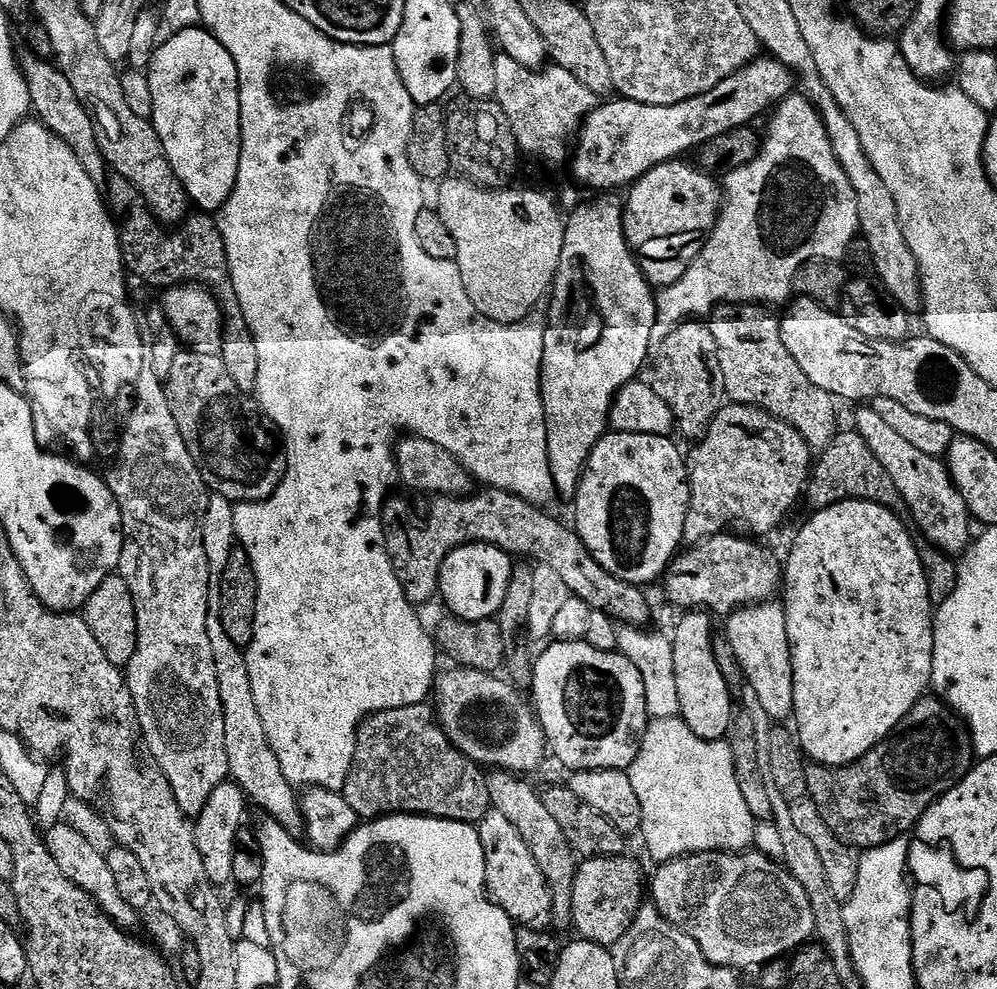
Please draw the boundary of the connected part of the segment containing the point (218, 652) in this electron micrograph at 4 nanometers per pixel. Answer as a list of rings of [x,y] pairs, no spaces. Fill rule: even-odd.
[[[222,630],[210,631],[210,644],[222,697],[223,717],[226,718],[226,756],[231,779],[251,803],[253,800],[258,807],[265,808],[271,819],[278,821],[290,835],[299,837],[305,831],[304,813],[300,810],[297,789],[284,776],[282,766],[266,738],[265,726],[254,702],[253,686],[250,685],[247,655]]]

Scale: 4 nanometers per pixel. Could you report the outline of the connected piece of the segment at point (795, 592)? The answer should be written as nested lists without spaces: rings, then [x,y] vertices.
[[[843,500],[837,504],[832,504],[828,508],[821,508],[813,511],[813,516],[805,522],[800,528],[800,533],[796,536],[796,541],[792,544],[792,549],[788,552],[788,564],[782,568],[782,607],[786,614],[786,630],[788,631],[788,645],[790,646],[790,654],[792,655],[792,681],[794,682],[794,731],[799,739],[800,746],[804,750],[805,757],[809,761],[824,764],[827,768],[841,768],[843,764],[852,764],[855,760],[860,760],[866,755],[871,748],[878,746],[884,739],[892,733],[898,726],[898,722],[902,722],[902,718],[906,718],[910,714],[910,710],[919,700],[925,699],[926,693],[929,691],[932,682],[932,659],[934,658],[934,605],[930,597],[928,597],[928,572],[924,564],[920,561],[920,552],[916,549],[916,544],[912,541],[912,536],[908,533],[908,528],[892,513],[891,507],[883,504],[876,504],[873,500]]]

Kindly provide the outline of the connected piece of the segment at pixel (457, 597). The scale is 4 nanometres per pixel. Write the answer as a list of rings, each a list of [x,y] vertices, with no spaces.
[[[463,544],[442,562],[439,595],[458,620],[490,620],[499,613],[510,586],[513,557],[495,544]]]

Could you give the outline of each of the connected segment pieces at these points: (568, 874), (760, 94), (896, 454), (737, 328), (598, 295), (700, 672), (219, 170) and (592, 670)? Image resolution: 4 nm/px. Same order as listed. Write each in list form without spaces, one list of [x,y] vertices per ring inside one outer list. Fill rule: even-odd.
[[[492,770],[487,773],[488,789],[492,799],[492,808],[506,814],[510,822],[514,822],[514,830],[522,834],[526,846],[530,846],[530,854],[534,854],[534,862],[544,875],[548,889],[552,892],[552,910],[557,917],[565,922],[572,918],[572,887],[578,867],[578,857],[572,851],[572,843],[568,841],[567,834],[558,826],[558,822],[546,810],[546,802],[542,802],[540,792],[527,784],[523,775],[503,770]]]
[[[757,58],[718,82],[714,90],[674,106],[650,106],[623,98],[601,103],[583,120],[570,160],[572,172],[582,183],[596,188],[592,190],[627,189],[654,166],[683,157],[691,148],[698,150],[718,134],[749,127],[764,111],[787,101],[792,84],[794,88],[792,69],[773,58]]]
[[[872,407],[861,408],[864,409],[856,416],[855,431],[859,432],[860,437],[870,446],[870,450],[874,450],[874,458],[882,462],[886,474],[890,474],[902,504],[912,511],[921,534],[934,547],[941,548],[952,556],[959,557],[967,552],[974,524],[962,494],[952,483],[952,475],[948,472],[947,463],[930,454],[922,454],[922,450],[917,450],[910,442],[905,442]]]
[[[725,304],[717,307],[711,317],[710,330],[714,334],[714,342],[718,342],[718,362],[722,366],[727,399],[737,404],[753,405],[778,420],[785,420],[791,428],[802,434],[809,448],[823,450],[838,435],[837,401],[826,390],[814,386],[814,382],[810,382],[806,374],[802,374],[802,366],[798,366],[794,358],[790,358],[790,350],[786,350],[786,342],[782,342],[779,319],[775,315],[772,317],[767,311],[771,312],[764,306]]]
[[[596,194],[593,200],[586,199],[579,206],[571,209],[564,225],[564,245],[562,246],[562,258],[558,262],[556,281],[550,289],[548,304],[548,320],[544,329],[544,357],[540,363],[540,393],[544,403],[544,417],[546,418],[546,438],[548,439],[548,465],[552,471],[552,477],[556,483],[557,493],[575,493],[576,485],[580,483],[580,477],[584,471],[586,461],[594,450],[594,446],[609,431],[610,425],[608,415],[612,409],[614,398],[627,384],[633,383],[640,371],[645,371],[650,360],[650,353],[653,351],[650,346],[650,330],[656,325],[656,297],[653,285],[642,274],[640,263],[632,255],[632,247],[624,233],[624,209],[625,201],[620,200],[616,194]]]
[[[688,610],[683,613],[684,616],[680,620],[680,625],[676,628],[676,636],[673,635],[671,637],[672,649],[674,650],[674,678],[678,682],[678,686],[676,687],[674,693],[674,699],[680,703],[680,712],[678,711],[679,719],[684,720],[686,722],[686,726],[690,726],[690,730],[694,730],[694,734],[698,734],[698,738],[702,738],[703,740],[723,740],[725,737],[729,735],[732,731],[732,722],[734,719],[734,711],[732,712],[732,698],[734,702],[734,692],[732,696],[732,692],[728,689],[728,680],[724,677],[724,672],[720,669],[720,664],[716,661],[716,656],[712,653],[712,620],[713,617],[709,615],[707,611],[704,610]]]
[[[203,26],[182,30],[181,32],[173,32],[167,38],[169,39],[168,41],[165,39],[157,47],[156,53],[152,55],[152,62],[146,69],[152,100],[152,125],[162,142],[162,150],[166,154],[166,158],[178,178],[178,182],[183,186],[184,193],[188,195],[189,201],[195,207],[197,204],[200,207],[197,209],[201,213],[216,214],[219,213],[224,203],[230,198],[230,194],[236,185],[238,170],[240,169],[240,87],[238,86],[238,66],[234,66],[234,58],[230,58],[230,50],[226,50],[226,46],[222,46],[222,42],[218,42],[218,38],[214,38],[212,33]]]
[[[583,639],[552,642],[544,649],[545,652],[534,660],[530,696],[533,696],[534,711],[544,727],[551,751],[552,748],[556,751],[557,758],[568,770],[577,772],[631,768],[634,758],[638,758],[640,743],[650,723],[650,698],[646,694],[646,682],[642,682],[642,674],[638,674],[638,666],[634,666],[630,658],[621,656],[619,651],[594,650],[594,646],[585,644]]]

